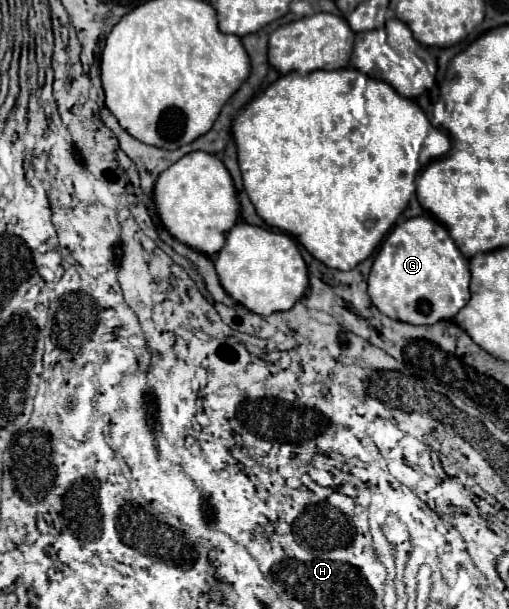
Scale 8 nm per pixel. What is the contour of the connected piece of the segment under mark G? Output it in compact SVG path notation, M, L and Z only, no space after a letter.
M432 216L408 218L386 236L368 276L368 296L388 318L408 324L452 320L470 298L468 258L450 240L448 230Z

